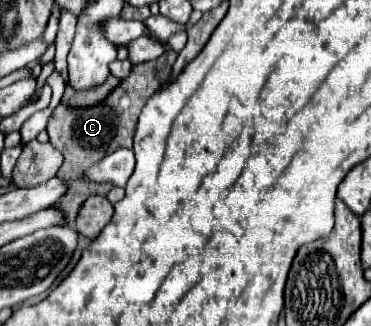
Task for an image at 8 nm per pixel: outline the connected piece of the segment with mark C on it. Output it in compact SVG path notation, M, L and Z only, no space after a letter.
M167 49L159 59L147 61L133 65L131 75L123 79L109 95L105 101L93 105L93 107L67 107L65 103L59 103L47 123L47 133L51 137L51 145L63 155L63 165L57 173L61 181L69 185L67 193L53 205L61 207L61 213L65 215L65 223L73 227L75 217L85 203L87 197L91 195L107 195L113 189L113 183L89 183L83 173L89 169L89 165L101 161L105 155L121 149L121 147L131 147L133 145L133 131L137 127L137 119L141 109L145 107L147 99L161 87L171 73L171 67L177 59L177 53L173 49Z

